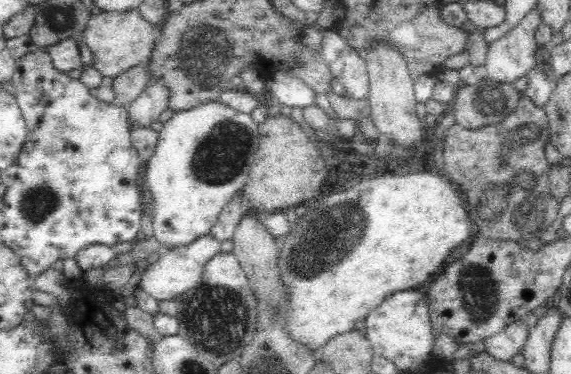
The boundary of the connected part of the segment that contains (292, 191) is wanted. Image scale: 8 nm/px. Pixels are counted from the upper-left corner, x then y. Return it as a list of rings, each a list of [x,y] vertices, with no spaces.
[[[273,107],[268,118],[260,124],[260,145],[255,156],[255,164],[250,168],[250,179],[239,194],[241,200],[247,201],[249,212],[275,213],[287,207],[297,208],[303,201],[313,199],[320,194],[321,183],[328,174],[328,166],[319,154],[319,149],[311,143],[301,126],[291,117],[277,112]]]

